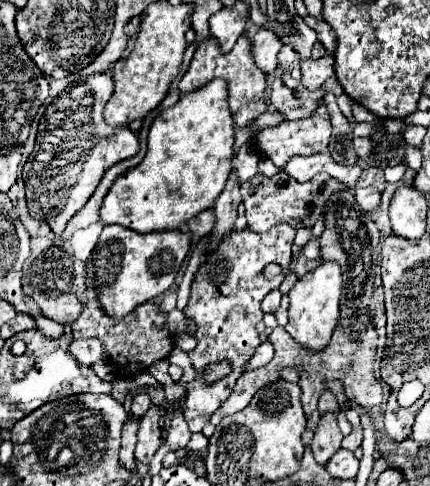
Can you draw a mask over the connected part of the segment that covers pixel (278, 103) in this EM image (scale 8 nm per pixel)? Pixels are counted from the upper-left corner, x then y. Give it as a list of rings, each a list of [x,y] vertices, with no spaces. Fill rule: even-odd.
[[[278,71],[270,89],[270,101],[274,109],[284,113],[288,119],[306,119],[318,109],[326,91],[332,91],[336,95],[344,93],[334,75],[326,79],[320,89],[308,91],[300,81],[294,81],[288,71]]]

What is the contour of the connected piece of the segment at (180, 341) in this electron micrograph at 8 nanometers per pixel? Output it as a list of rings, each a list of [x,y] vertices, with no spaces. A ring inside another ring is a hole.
[[[182,332],[175,335],[175,346],[183,351],[191,351],[197,345],[196,339],[190,336],[187,332]]]

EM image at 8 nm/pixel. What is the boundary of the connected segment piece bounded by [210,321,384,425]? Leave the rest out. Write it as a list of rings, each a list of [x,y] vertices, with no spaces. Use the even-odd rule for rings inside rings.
[[[368,321],[368,327],[364,327],[364,329],[360,331],[360,335],[362,335],[362,339],[360,339],[358,343],[348,341],[348,337],[344,337],[344,325],[338,323],[336,329],[334,329],[334,333],[332,333],[330,343],[328,343],[324,349],[320,349],[320,353],[312,353],[310,349],[300,347],[300,343],[296,343],[296,341],[286,333],[284,327],[276,327],[276,329],[270,333],[270,337],[268,337],[268,341],[274,345],[274,351],[276,351],[274,359],[272,359],[268,365],[260,367],[260,369],[242,373],[242,377],[238,379],[238,383],[236,383],[232,395],[230,395],[228,401],[212,415],[210,421],[212,421],[214,425],[218,425],[222,417],[232,415],[232,413],[236,413],[236,411],[242,411],[242,409],[250,403],[250,399],[254,397],[254,393],[256,393],[262,385],[276,383],[276,381],[280,379],[282,369],[286,369],[286,367],[294,367],[294,369],[298,371],[298,375],[300,375],[298,385],[300,385],[300,389],[302,389],[302,407],[304,407],[304,413],[306,413],[306,415],[310,415],[310,413],[318,407],[318,399],[320,399],[320,395],[328,389],[326,381],[330,381],[330,379],[336,379],[336,381],[342,383],[348,401],[350,401],[352,405],[356,405],[358,409],[364,409],[364,411],[378,409],[378,407],[382,405],[382,401],[384,401],[384,393],[382,393],[380,381],[378,381],[376,375],[374,375],[378,333],[376,333],[376,327],[372,325],[372,321]]]

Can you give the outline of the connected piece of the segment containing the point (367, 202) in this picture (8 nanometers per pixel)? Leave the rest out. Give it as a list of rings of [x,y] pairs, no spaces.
[[[356,189],[354,191],[356,195],[356,201],[358,205],[364,209],[364,211],[374,211],[380,207],[380,199],[382,199],[382,193],[378,189]]]

